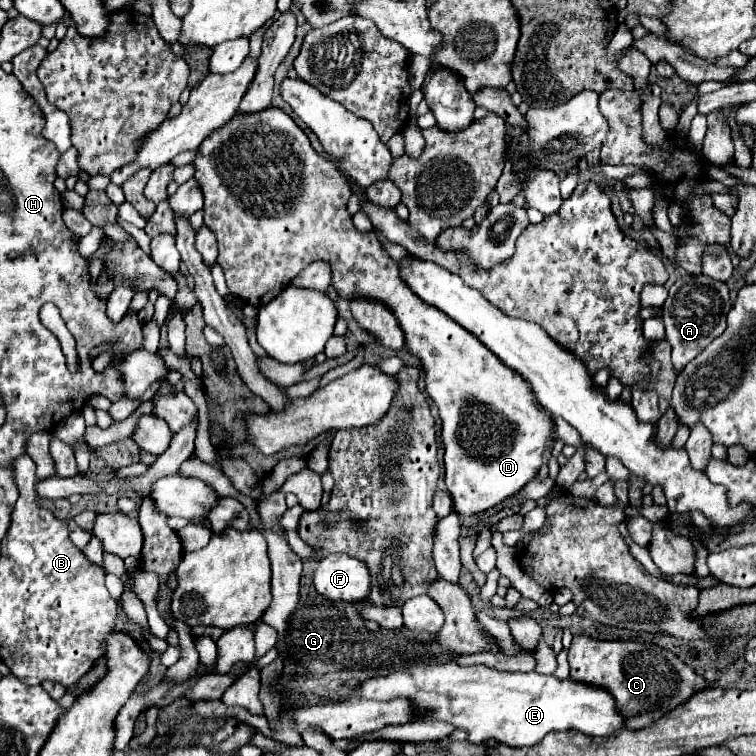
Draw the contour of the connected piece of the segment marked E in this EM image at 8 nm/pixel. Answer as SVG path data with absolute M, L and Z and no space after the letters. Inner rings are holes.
M456 662L446 664L428 664L428 666L410 666L410 668L390 668L386 674L364 680L354 696L360 700L390 700L406 696L414 708L418 708L418 716L412 722L446 722L456 730L466 730L468 740L472 744L482 744L484 740L496 740L498 744L506 744L510 748L526 748L538 744L548 732L564 732L574 730L584 736L610 736L626 726L626 716L618 712L616 700L612 694L600 686L578 682L578 680L558 680L556 676L544 676L538 672L506 672L496 670L484 664L474 666L458 666Z

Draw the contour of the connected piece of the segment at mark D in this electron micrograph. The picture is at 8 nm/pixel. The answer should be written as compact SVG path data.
M266 108L266 110L262 110L258 114L250 114L250 116L234 116L230 120L230 124L222 126L220 130L216 130L212 136L208 136L200 144L198 156L194 160L194 166L196 166L194 178L200 182L200 188L202 188L202 194L204 194L204 224L208 228L212 228L214 234L216 234L216 238L218 238L218 264L224 270L228 290L234 296L238 296L244 304L250 304L254 308L262 308L264 304L268 304L270 300L274 300L290 284L290 280L302 268L306 268L314 260L326 260L332 266L332 284L334 284L334 288L336 288L336 292L340 296L348 296L348 298L352 298L352 296L364 296L364 298L372 298L372 300L382 300L388 308L392 308L392 312L396 314L396 318L398 318L398 322L400 322L400 326L402 326L402 330L406 334L406 346L408 346L408 350L414 356L420 358L420 364L422 364L422 370L424 370L424 382L426 382L428 396L434 400L434 404L440 410L440 418L442 418L442 440L444 440L444 448L446 448L446 452L444 452L444 462L446 462L446 488L448 488L448 492L452 496L452 502L454 502L454 508L456 508L458 514L472 516L476 512L484 512L488 508L494 508L502 500L518 494L536 476L536 472L540 470L540 466L544 462L546 448L554 442L556 428L554 428L554 420L552 420L550 412L544 410L536 402L530 384L526 384L526 380L522 380L522 376L518 376L518 372L514 372L512 368L506 368L474 334L466 332L466 328L458 326L454 320L450 320L444 312L436 310L434 306L426 306L414 292L410 292L410 288L398 276L398 262L394 262L390 258L390 254L384 250L384 246L378 240L378 234L376 232L358 232L352 226L352 218L346 212L346 202L352 196L352 192L350 192L350 188L346 184L344 174L334 166L334 162L326 160L324 156L320 156L310 146L308 136L298 128L298 124L286 112L282 112L280 108Z

